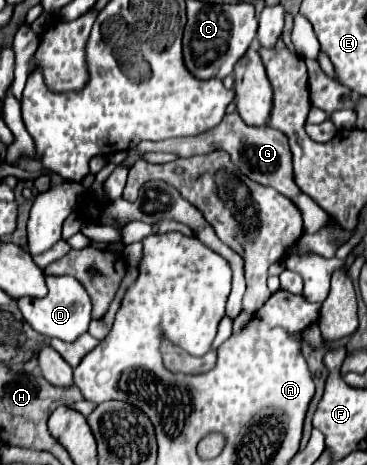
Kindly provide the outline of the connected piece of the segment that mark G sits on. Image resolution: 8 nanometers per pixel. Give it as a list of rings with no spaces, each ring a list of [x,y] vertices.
[[[226,113],[224,121],[220,125],[216,125],[216,129],[208,129],[208,133],[196,135],[196,137],[176,137],[176,139],[168,139],[168,141],[142,141],[138,147],[128,151],[128,157],[124,161],[126,167],[134,165],[134,161],[138,161],[138,153],[142,151],[164,151],[164,153],[174,153],[176,157],[192,157],[192,155],[204,155],[210,153],[214,149],[224,149],[230,153],[232,163],[252,181],[262,183],[262,185],[270,185],[276,191],[280,191],[282,195],[286,195],[294,205],[300,207],[302,217],[304,217],[304,232],[308,234],[315,233],[320,227],[328,221],[328,213],[324,213],[324,209],[320,209],[308,195],[304,195],[300,191],[300,187],[294,183],[294,175],[292,175],[292,153],[290,153],[290,145],[288,145],[288,137],[276,129],[264,127],[264,129],[256,129],[246,125],[238,113]]]

